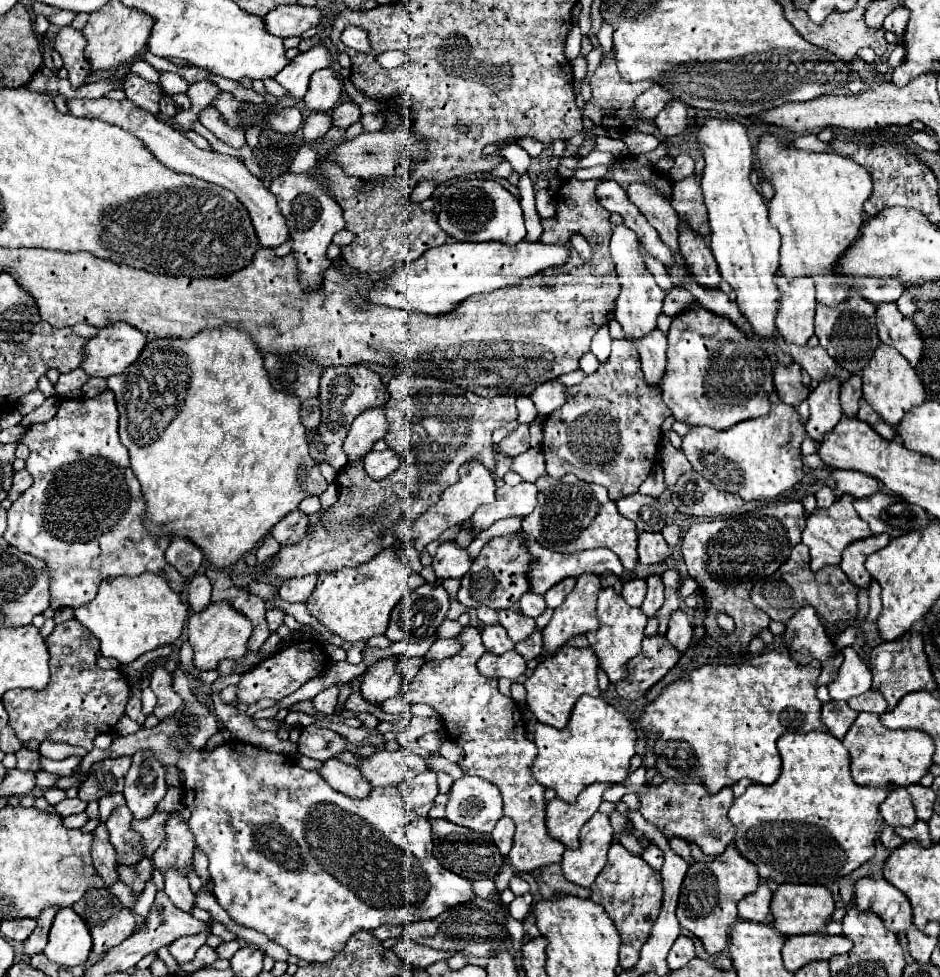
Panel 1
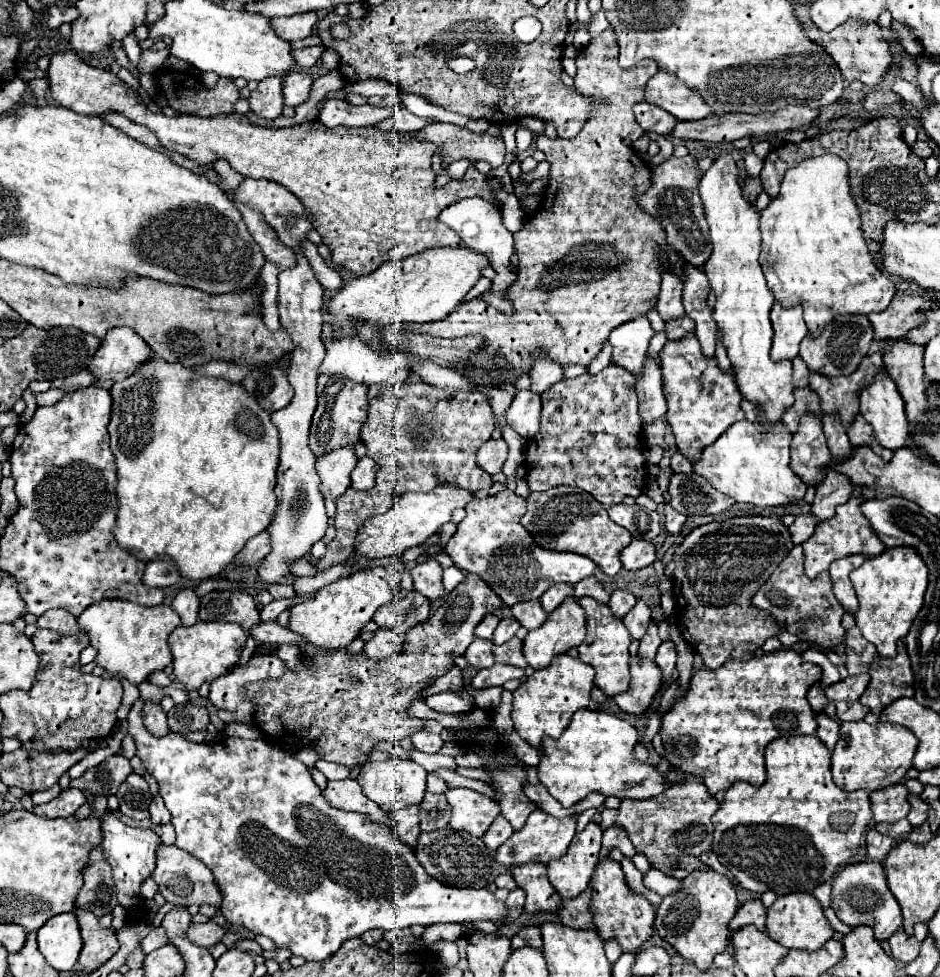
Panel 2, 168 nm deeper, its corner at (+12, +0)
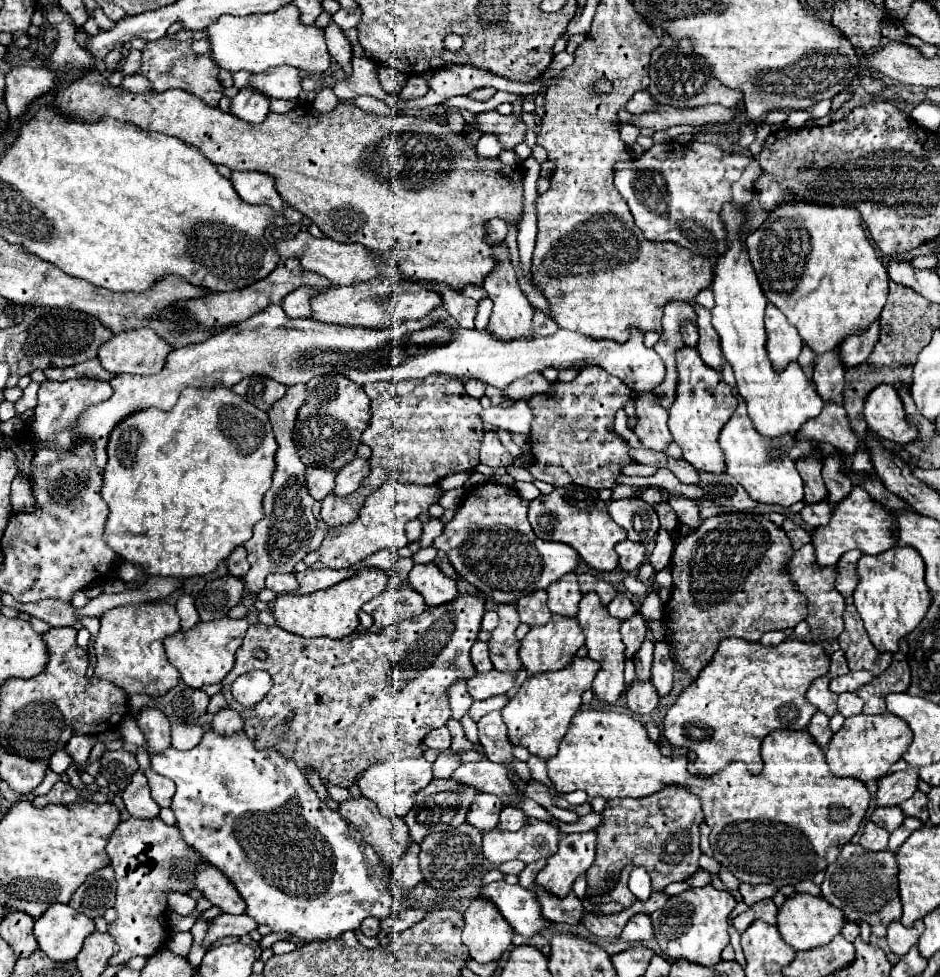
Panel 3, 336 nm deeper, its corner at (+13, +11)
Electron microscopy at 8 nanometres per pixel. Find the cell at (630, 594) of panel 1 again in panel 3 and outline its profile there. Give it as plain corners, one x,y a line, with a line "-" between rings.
617,592
617,596
607,604
607,610
611,612
611,616
615,616
619,620
625,620
637,612
637,608
627,592

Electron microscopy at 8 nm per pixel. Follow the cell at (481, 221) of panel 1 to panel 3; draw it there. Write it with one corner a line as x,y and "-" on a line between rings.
499,242
499,244
493,244
493,254
495,254
495,270
483,280
481,288
489,294
489,298
493,300
493,314
489,318
489,324
487,328
503,338
503,340
511,340
511,338
523,338
523,336
531,336
531,318
533,318
533,308
527,300
527,296
521,292
519,288
519,282
517,282
517,276
515,276
515,270
513,270
513,262
511,262
511,256
509,256
509,248
505,242

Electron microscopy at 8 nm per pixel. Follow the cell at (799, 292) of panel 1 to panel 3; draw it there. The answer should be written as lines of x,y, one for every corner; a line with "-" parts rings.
767,304
765,310
765,328
767,328
767,352
775,370
783,370
789,362
795,362
803,340
795,326
787,322
783,312
777,306

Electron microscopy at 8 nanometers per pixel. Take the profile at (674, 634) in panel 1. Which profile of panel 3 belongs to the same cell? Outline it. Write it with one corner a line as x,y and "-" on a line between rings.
667,640
655,642
655,656
653,656
653,668
651,668
651,682
655,684
659,696
667,696
673,686
673,672
675,672
675,660
671,658
671,646

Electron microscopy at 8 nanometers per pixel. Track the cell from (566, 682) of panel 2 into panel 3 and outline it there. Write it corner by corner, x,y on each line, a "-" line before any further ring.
575,656
563,670
543,672
529,676
517,694
505,704
501,710
503,722
509,728
509,740
513,744
525,746
531,754
537,754
541,758
551,758
557,754
559,742
563,740
573,714
581,706
581,696
585,690
591,688
591,682
599,670
599,662
591,658
579,658

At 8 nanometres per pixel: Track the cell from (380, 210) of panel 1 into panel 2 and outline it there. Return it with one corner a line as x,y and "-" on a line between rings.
66,51
66,53
54,53
52,59
50,59
50,69
48,69
48,79
50,79
50,93
52,93
52,99
62,105
62,107
68,107
72,111
78,111
78,113
86,113
86,115
106,115
106,113
122,113
124,117
128,117
130,121
138,123
138,125
146,125
160,141
160,145
164,145
164,149
170,149
170,151
176,151
192,161
196,161
200,167
212,167
218,159
224,159
232,165
232,169
236,169
242,177
254,177
254,179
270,179
270,181
276,181
280,185
284,185
288,191
292,191
304,205
304,209
308,211
308,217
312,219
312,225
314,229
322,235
322,243
330,249
330,259
332,263
356,273
356,275
368,275
372,271
376,271
384,261
396,261
396,259
404,259
404,257
410,257
410,255
416,255
416,253
422,253
426,249
434,249
434,247
460,247
460,237
456,233
452,233
450,227
446,227
444,223
438,221
438,215
442,209
446,209
448,205
460,201
460,199
466,199
466,197
482,197
484,201
492,203
492,205
498,205
496,197
492,195
492,187
488,183
488,177
486,177
486,183
484,183
484,175
478,173
472,165
468,167
468,171
460,177
460,179
452,179
448,181
444,187
436,187
436,177
434,177
434,171
432,171
432,163
430,163
430,157
434,153
434,145
430,141
422,141
422,139
406,139
410,137
408,133
402,133
400,131
380,131
378,127
334,127
334,129
328,129
324,125
320,125
320,121
306,121
306,123
300,123
300,125
292,125
292,127
260,127
260,125
254,125
246,115
238,115
238,113
228,113
228,115
216,115
216,117
200,117
200,115
190,115
190,113
180,113
176,117
166,117
166,115
156,115
152,113
144,101
138,97
138,93
128,87
124,81
120,81
114,73
106,71
106,69
96,69
96,67
90,67
86,65
80,57
76,57
72,51

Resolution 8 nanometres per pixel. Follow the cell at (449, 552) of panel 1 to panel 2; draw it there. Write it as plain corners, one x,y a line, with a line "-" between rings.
428,559
424,563
418,563
414,569
410,569
410,575
414,579
414,589
430,603
444,599
446,593
442,585
442,567
438,561

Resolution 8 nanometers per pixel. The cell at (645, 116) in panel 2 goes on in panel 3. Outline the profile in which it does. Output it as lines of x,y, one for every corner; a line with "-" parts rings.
639,90
631,96
629,100
629,112
634,115
641,114
642,111
651,111
657,106
657,103
647,90

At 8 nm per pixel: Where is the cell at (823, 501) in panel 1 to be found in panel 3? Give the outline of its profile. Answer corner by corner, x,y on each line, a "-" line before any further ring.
785,520
783,530
785,530
785,534
787,534
787,538
791,540
791,544
793,544
793,548
795,548
795,550
797,550
797,548
801,548
803,544
807,544
807,542
811,540
809,532
807,532
805,528
801,528
799,524
795,524
793,520

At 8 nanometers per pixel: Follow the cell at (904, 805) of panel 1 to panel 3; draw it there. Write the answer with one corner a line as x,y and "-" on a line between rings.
907,768
903,772
885,774
877,780
877,806
899,806
901,802
909,800
917,790
919,774
917,768

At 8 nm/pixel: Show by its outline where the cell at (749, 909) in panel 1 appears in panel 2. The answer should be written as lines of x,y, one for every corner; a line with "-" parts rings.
750,901
738,909
734,919
730,921
730,929
738,931
744,925
756,925
760,931
766,931
766,907
762,901

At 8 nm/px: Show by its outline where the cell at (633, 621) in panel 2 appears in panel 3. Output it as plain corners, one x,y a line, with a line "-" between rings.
635,612
635,616
627,618
627,622
621,624
621,636
625,642
625,656
633,658
633,654
639,650
641,642
647,636
647,620
641,616
641,612

